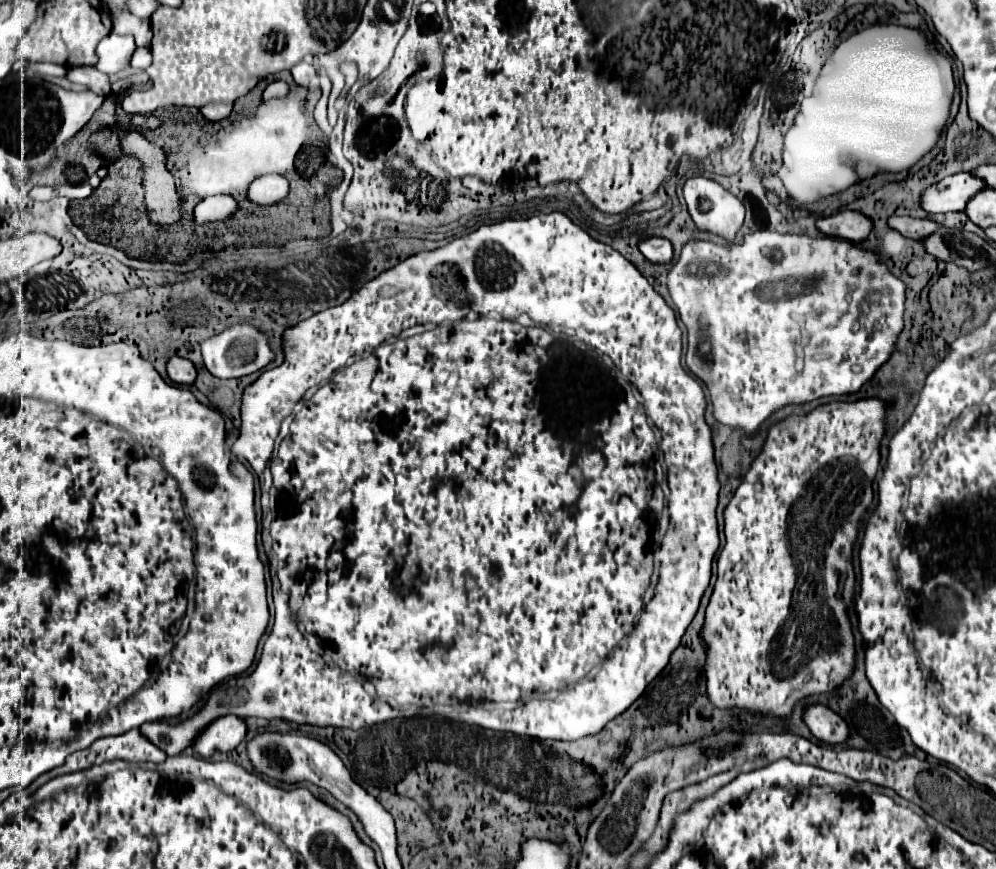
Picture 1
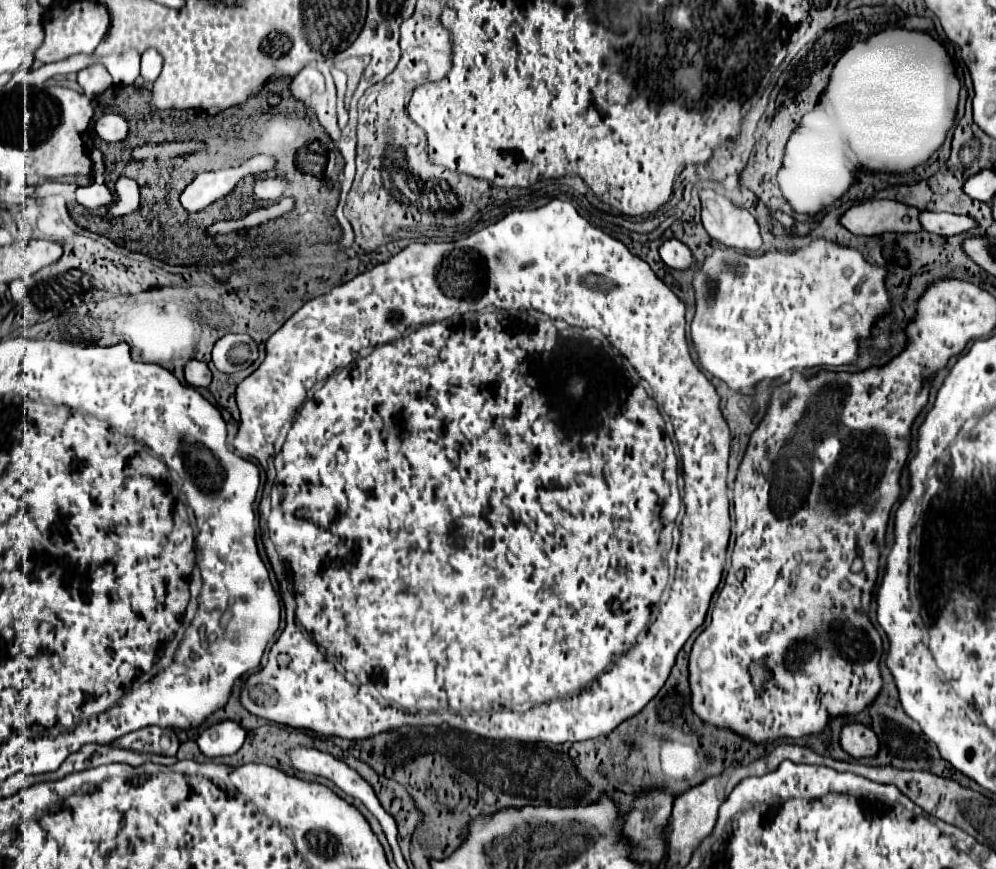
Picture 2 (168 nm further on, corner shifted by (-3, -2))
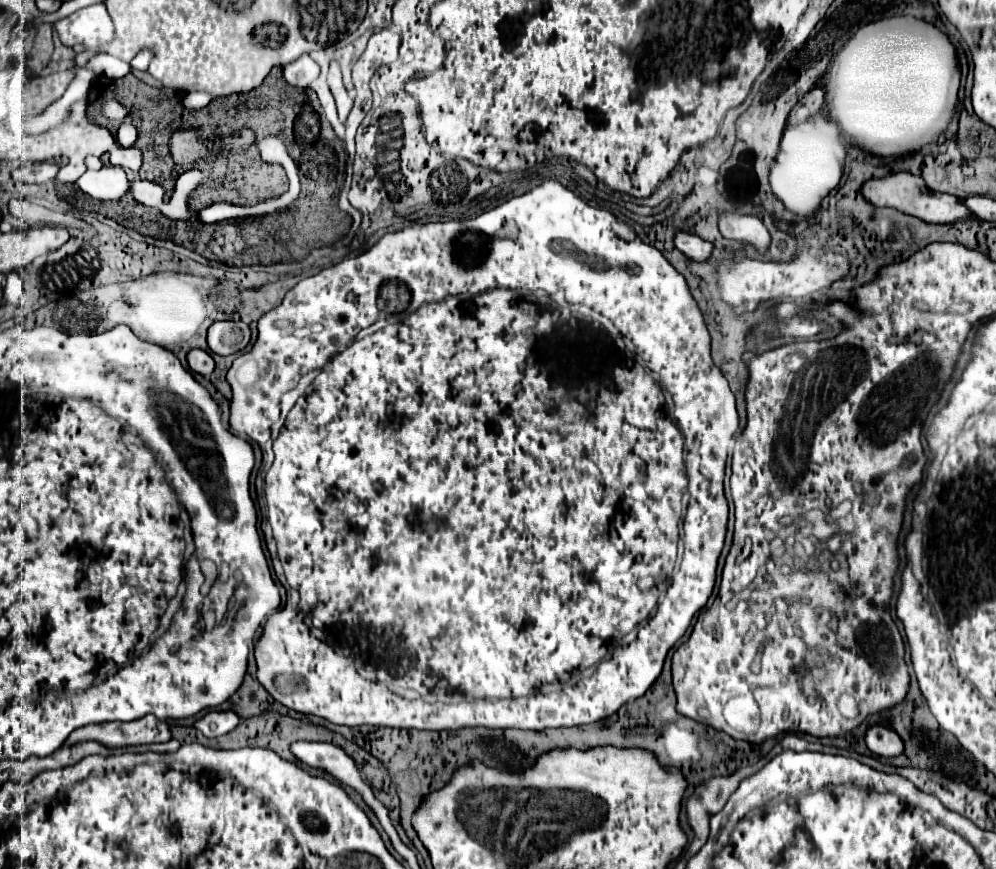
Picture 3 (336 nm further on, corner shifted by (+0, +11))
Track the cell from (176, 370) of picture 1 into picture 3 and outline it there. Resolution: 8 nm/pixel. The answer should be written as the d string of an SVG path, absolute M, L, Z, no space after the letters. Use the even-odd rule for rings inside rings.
M192 349L188 353L188 365L192 371L196 371L204 377L210 377L210 373L214 371L214 359L210 357L210 353L206 353L202 349Z

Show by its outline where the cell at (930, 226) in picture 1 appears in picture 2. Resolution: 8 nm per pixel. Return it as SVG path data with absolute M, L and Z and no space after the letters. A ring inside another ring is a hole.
M921 212L919 222L925 232L937 236L955 236L977 226L975 220L969 216L957 216L947 212Z

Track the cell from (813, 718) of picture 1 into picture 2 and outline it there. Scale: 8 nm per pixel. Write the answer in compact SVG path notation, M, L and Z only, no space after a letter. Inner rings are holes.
M843 724L839 746L853 758L871 758L877 754L877 736L863 724Z

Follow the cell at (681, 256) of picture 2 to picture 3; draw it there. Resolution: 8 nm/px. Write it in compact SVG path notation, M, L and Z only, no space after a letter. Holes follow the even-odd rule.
M684 231L676 233L674 245L676 245L684 255L688 255L688 257L694 259L694 261L708 261L710 255L712 255L712 249L714 249L714 245L712 245L710 241L704 241L704 239L700 239L700 237L696 237L696 235L692 235L692 233L684 233Z

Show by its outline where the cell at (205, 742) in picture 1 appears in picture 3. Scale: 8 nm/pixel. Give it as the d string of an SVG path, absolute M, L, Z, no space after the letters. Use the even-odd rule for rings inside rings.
M208 711L202 719L194 723L194 727L202 731L206 737L220 737L232 731L238 723L240 717L234 711Z

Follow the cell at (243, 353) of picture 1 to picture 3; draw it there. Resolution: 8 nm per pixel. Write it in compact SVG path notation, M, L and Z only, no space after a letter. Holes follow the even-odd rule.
M216 321L208 327L208 347L216 355L242 351L250 341L250 329L242 321Z

